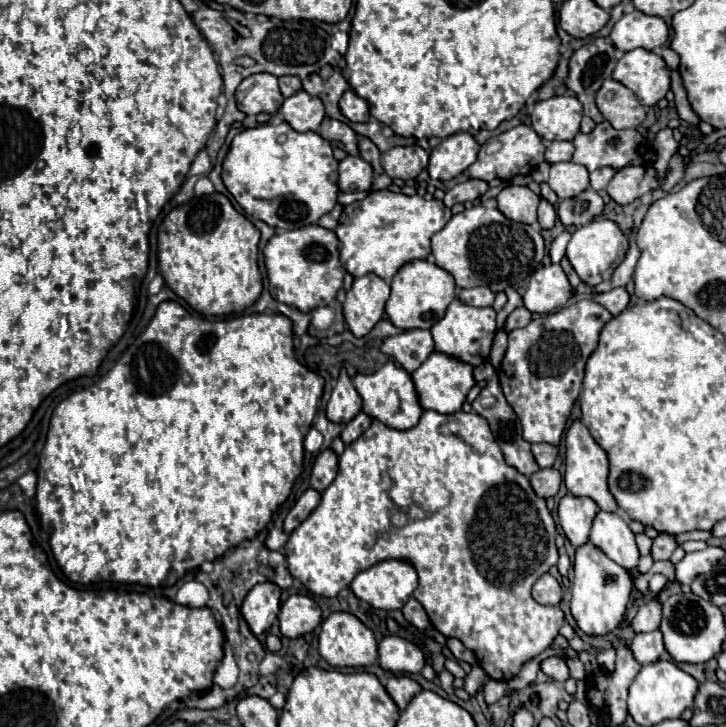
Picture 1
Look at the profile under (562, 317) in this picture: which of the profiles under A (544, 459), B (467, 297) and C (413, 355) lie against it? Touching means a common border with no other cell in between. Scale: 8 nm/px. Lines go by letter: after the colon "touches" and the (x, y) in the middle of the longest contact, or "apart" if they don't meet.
A: touches (544, 442)
B: apart
C: apart

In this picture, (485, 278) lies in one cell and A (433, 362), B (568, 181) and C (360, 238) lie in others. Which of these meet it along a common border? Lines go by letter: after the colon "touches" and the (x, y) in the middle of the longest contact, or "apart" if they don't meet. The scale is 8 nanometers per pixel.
A: apart
B: apart
C: touches (435, 233)

